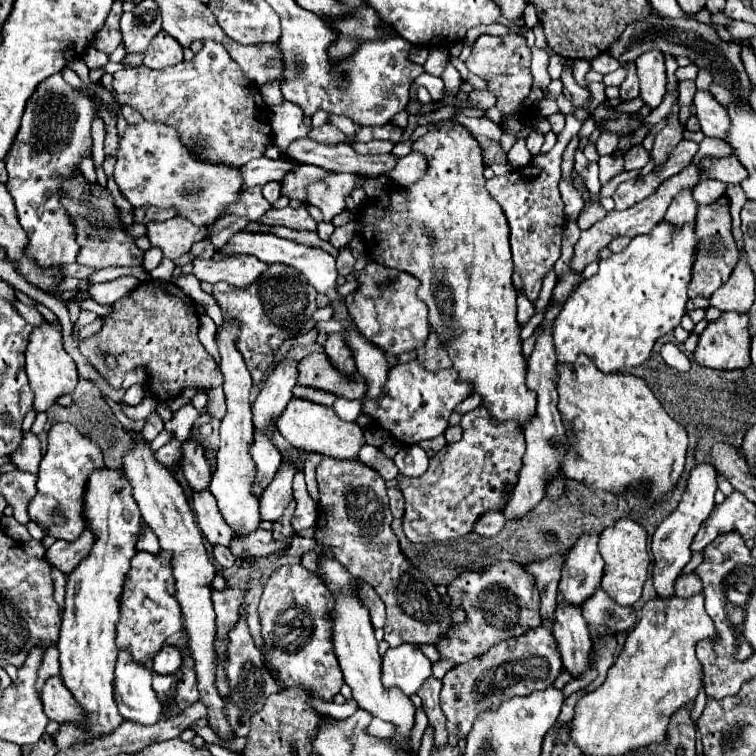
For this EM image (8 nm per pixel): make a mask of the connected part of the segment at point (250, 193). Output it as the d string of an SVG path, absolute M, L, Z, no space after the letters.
M253 186L253 190L243 190L239 204L231 204L231 208L227 208L225 214L233 212L239 216L249 216L253 222L257 222L257 218L261 218L269 208L271 204L263 198L261 186Z

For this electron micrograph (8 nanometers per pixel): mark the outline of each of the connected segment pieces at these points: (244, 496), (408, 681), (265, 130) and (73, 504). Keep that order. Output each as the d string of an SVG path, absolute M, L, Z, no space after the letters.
M223 322L221 332L217 334L217 348L221 354L221 372L225 378L223 390L227 400L227 414L221 420L221 444L217 452L217 470L211 480L211 494L217 500L217 508L223 516L223 520L229 524L229 528L237 536L247 536L259 528L259 504L253 496L251 482L255 480L255 462L251 460L249 446L253 442L253 414L249 406L249 390L253 386L251 374L243 362L243 356L239 356L239 350L235 348L235 324Z
M415 644L389 648L383 656L383 686L401 688L407 696L415 694L423 680L431 676L431 662Z
M211 38L203 40L201 52L197 52L189 62L183 60L181 64L161 70L151 70L141 64L131 70L115 72L113 88L119 104L129 104L137 112L141 112L145 120L155 120L179 128L179 134L183 136L187 148L195 152L195 156L203 156L213 164L227 164L241 168L253 158L261 158L265 146L273 140L269 126L269 106L263 102L259 88L251 84L251 80L247 80L239 64L225 50L225 46Z
M57 422L47 432L47 452L41 458L37 474L37 494L29 504L31 520L37 522L45 534L57 540L77 540L85 530L83 520L83 488L87 474L105 466L101 450L87 436L83 436L73 424Z

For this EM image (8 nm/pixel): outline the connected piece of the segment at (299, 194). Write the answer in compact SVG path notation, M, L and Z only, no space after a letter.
M299 166L295 170L291 170L283 180L281 180L281 196L287 196L289 200L305 200L307 196L307 184L311 184L313 180L321 180L323 176L327 176L329 172L325 172L323 168L315 168L315 166Z

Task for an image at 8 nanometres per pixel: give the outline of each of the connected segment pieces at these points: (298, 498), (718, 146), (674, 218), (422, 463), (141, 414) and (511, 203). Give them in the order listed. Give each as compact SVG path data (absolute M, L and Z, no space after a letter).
M297 472L295 478L293 478L293 496L295 496L295 502L297 502L297 508L295 508L295 514L291 518L291 528L295 534L299 534L301 530L307 530L311 526L317 524L317 506L315 502L311 500L307 488L305 488L305 480L303 480L303 472Z
M703 138L703 142L699 144L699 152L697 152L695 158L697 160L699 160L699 156L719 156L719 158L723 158L727 154L731 156L733 152L719 138Z
M683 188L671 202L667 214L665 214L665 220L673 222L677 228L681 228L685 222L691 222L695 220L695 214L697 214L697 208L699 204L695 202L693 194L691 194L691 188Z
M405 446L395 454L395 466L403 476L421 476L427 470L427 454L419 446Z
M146 397L137 406L127 406L122 404L121 409L123 413L130 419L138 421L146 419L151 413L156 411L158 401L152 397Z
M567 114L565 118L567 126L559 134L557 144L549 154L535 156L525 168L513 170L505 176L493 176L491 180L487 180L487 190L501 204L511 228L511 252L515 264L513 284L531 302L535 302L539 296L543 276L553 268L553 264L561 256L561 234L565 226L565 216L557 184L561 178L563 152L569 140L579 132L579 120L573 114Z

